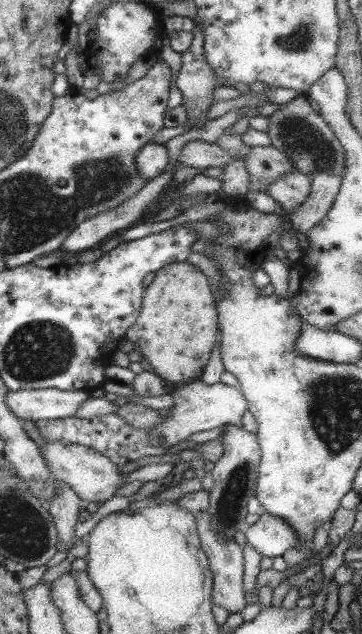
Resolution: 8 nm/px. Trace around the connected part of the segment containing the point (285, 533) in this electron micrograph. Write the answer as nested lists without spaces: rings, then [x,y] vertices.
[[[269,513],[260,515],[259,520],[245,533],[247,543],[264,557],[280,557],[293,547],[299,547],[299,535],[281,517]]]

